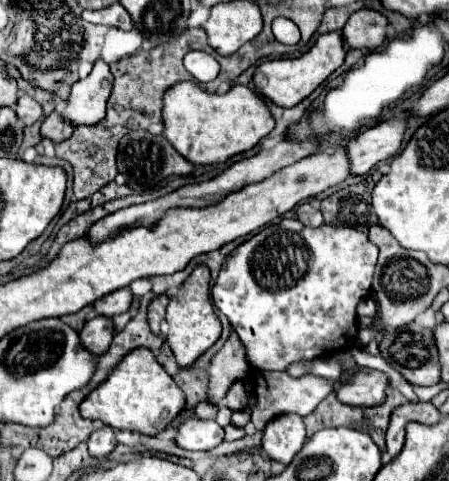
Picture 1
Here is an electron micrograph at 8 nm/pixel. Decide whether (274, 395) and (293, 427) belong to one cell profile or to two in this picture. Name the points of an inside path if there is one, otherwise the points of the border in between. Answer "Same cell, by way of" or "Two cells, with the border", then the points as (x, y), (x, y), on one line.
Two cells, with the border (263, 431), (264, 428), (272, 420), (274, 420), (274, 418), (277, 418), (282, 414), (298, 414), (298, 416), (303, 417)

